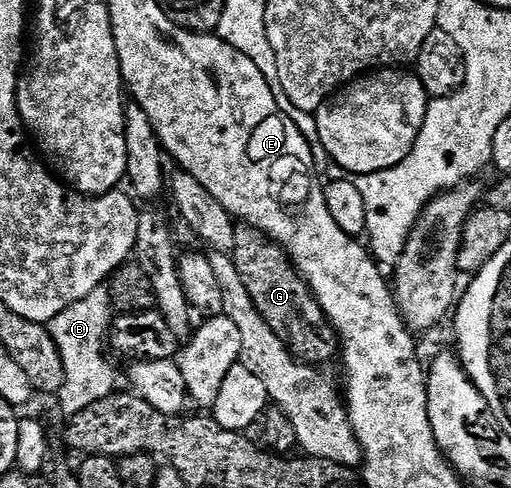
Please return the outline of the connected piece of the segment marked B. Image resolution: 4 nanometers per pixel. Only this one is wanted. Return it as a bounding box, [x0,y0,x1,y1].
[47,286,117,417]

